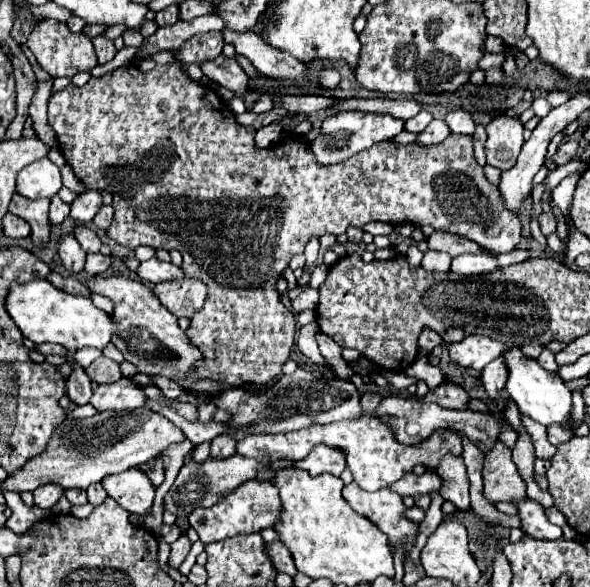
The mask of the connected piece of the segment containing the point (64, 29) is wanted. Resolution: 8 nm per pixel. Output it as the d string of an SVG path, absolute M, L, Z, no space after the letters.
M41 19L29 39L27 39L27 47L29 51L35 55L37 63L53 77L73 77L77 73L83 73L83 71L91 71L95 65L97 65L97 57L95 57L95 51L93 51L93 43L89 37L85 37L83 33L73 33L69 31L69 27L57 19Z

